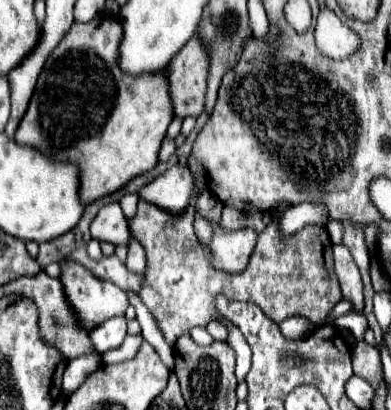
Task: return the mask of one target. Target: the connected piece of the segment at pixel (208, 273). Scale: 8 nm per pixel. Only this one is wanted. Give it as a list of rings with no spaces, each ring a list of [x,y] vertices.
[[[140,199],[138,215],[128,221],[132,237],[144,245],[148,257],[140,297],[148,311],[156,317],[164,339],[170,345],[194,327],[206,327],[210,321],[220,321],[220,311],[214,303],[216,295],[224,295],[230,301],[256,303],[264,315],[276,323],[282,323],[292,315],[302,315],[316,327],[328,323],[328,313],[342,299],[334,273],[332,241],[328,239],[330,235],[324,227],[306,225],[294,235],[286,237],[278,223],[284,209],[288,209],[286,203],[276,209],[272,223],[260,233],[260,241],[256,243],[244,273],[224,275],[224,271],[212,271],[212,267],[208,267],[208,251],[204,251],[204,247],[198,243],[193,227],[194,201],[180,214],[180,219],[176,219],[176,237],[168,239],[166,223],[170,221],[170,215],[164,215],[164,211]]]

